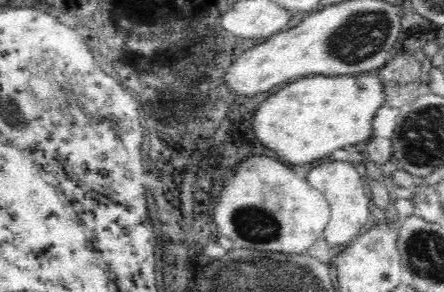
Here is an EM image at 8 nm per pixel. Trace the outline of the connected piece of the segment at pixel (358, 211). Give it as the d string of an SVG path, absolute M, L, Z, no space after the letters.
M326 162L308 172L310 186L318 188L331 208L331 217L324 229L324 237L331 248L343 248L364 231L364 224L370 214L370 198L366 196L364 181L354 167L354 162Z

